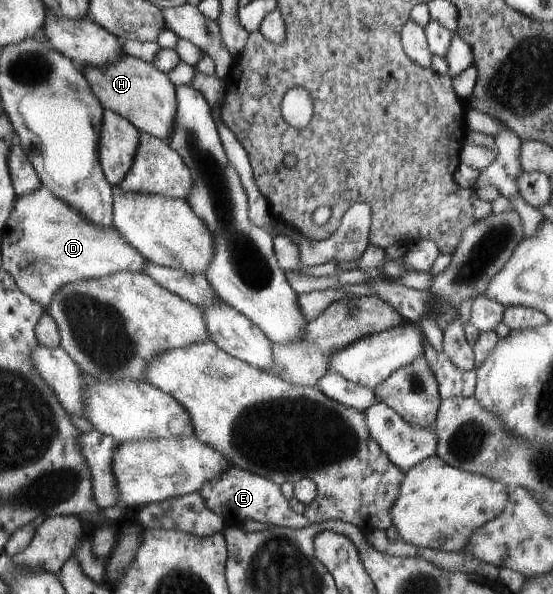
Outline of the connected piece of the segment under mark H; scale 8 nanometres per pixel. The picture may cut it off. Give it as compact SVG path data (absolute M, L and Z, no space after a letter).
M123 53L110 64L85 66L81 71L105 110L110 109L123 116L140 133L145 132L165 141L173 134L177 111L176 91L167 74L161 73L152 63Z

